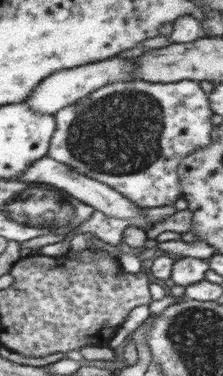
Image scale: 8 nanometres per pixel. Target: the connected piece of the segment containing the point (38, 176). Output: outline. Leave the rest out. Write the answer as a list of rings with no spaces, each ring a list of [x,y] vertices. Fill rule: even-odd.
[[[49,156],[36,162],[27,172],[22,174],[20,179],[25,183],[39,183],[51,185],[55,189],[61,189],[79,202],[94,208],[94,210],[100,210],[105,216],[124,218],[125,220],[147,219],[143,216],[143,210],[140,207],[137,207],[133,202],[129,202],[127,198],[123,198],[121,194],[117,194],[115,190],[111,190],[109,186],[83,176],[71,166],[58,162]]]

